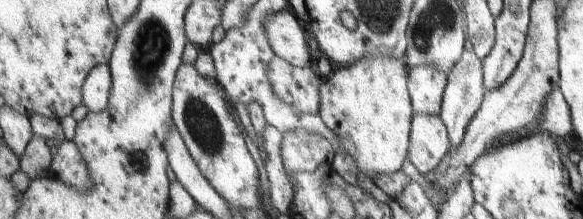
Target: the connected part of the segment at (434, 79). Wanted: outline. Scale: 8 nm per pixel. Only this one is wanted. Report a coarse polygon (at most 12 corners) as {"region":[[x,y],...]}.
{"region":[[412,66],[415,114],[441,115],[447,74]]}

